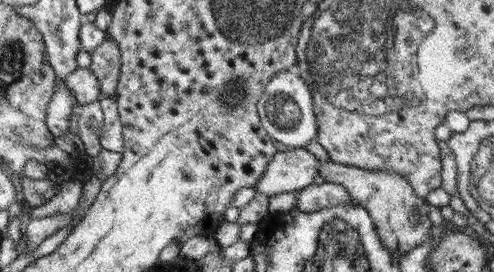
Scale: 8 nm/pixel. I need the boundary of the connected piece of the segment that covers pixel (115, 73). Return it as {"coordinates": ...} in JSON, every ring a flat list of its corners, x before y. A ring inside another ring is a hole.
{"coordinates":[[105,34,102,43,91,53,89,70,97,78,101,96,115,98,117,82,120,72,119,50,111,36]]}

